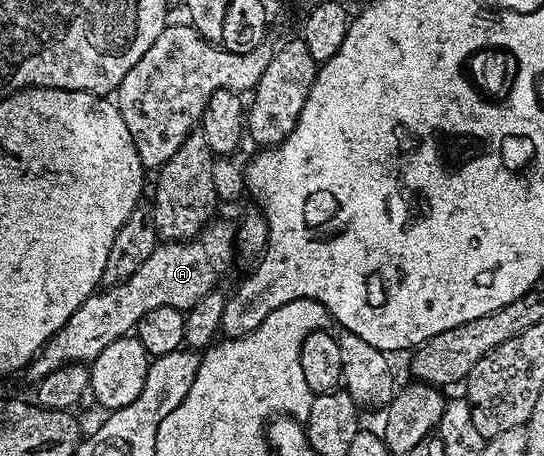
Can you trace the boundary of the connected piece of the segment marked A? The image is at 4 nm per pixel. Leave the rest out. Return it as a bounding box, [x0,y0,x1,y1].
[28,218,234,381]

